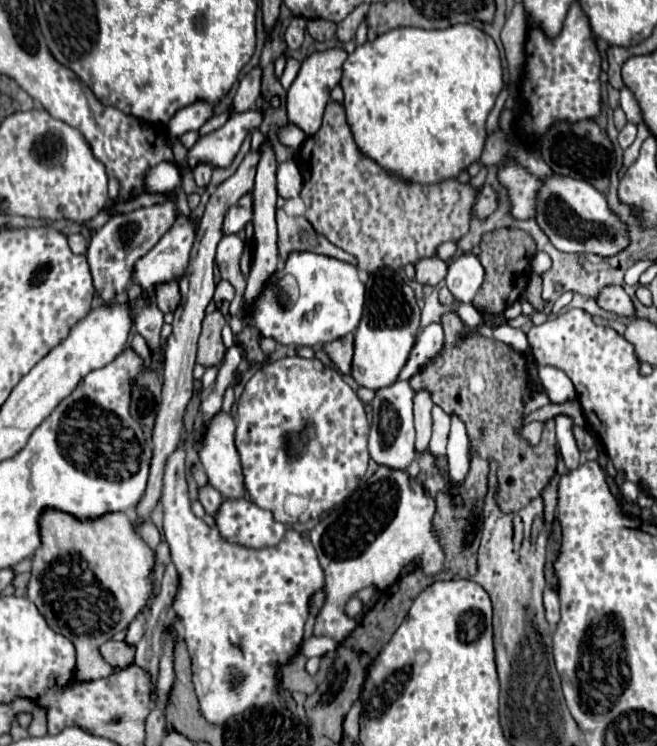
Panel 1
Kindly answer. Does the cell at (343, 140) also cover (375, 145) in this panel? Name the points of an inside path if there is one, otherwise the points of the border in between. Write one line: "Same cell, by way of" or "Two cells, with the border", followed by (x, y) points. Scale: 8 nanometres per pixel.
Two cells, with the border (342, 103), (351, 133), (364, 158), (374, 161), (377, 165), (381, 166), (381, 169), (384, 169), (391, 175), (415, 183)

